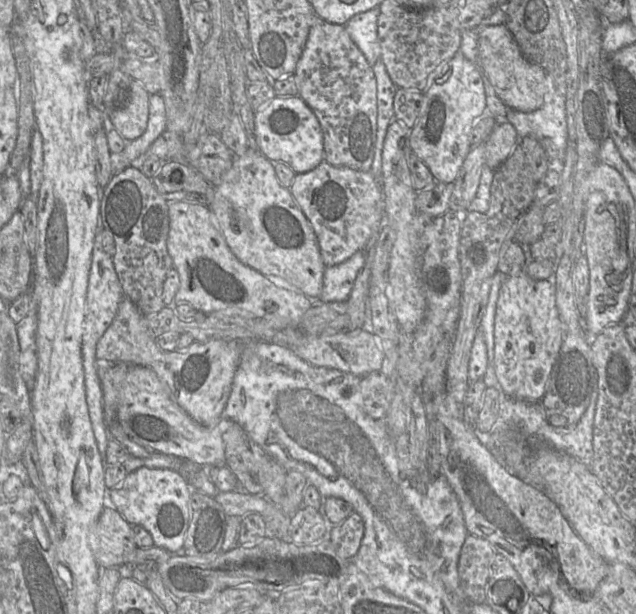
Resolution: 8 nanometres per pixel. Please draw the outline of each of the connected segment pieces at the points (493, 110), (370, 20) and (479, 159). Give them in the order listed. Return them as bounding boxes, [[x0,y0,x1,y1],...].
[[482,74,568,173],[345,8,381,67],[449,143,485,213]]

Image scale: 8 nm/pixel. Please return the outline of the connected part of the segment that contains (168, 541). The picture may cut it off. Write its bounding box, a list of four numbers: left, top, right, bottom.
[107,467,191,554]

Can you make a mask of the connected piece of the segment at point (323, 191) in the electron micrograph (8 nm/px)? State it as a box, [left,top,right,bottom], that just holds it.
[289,160,383,267]

